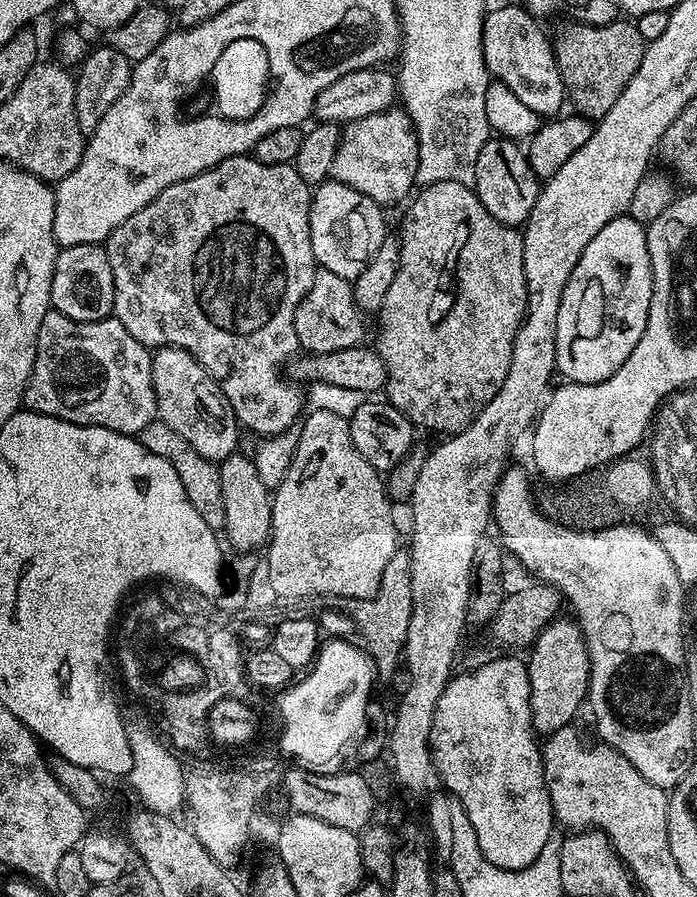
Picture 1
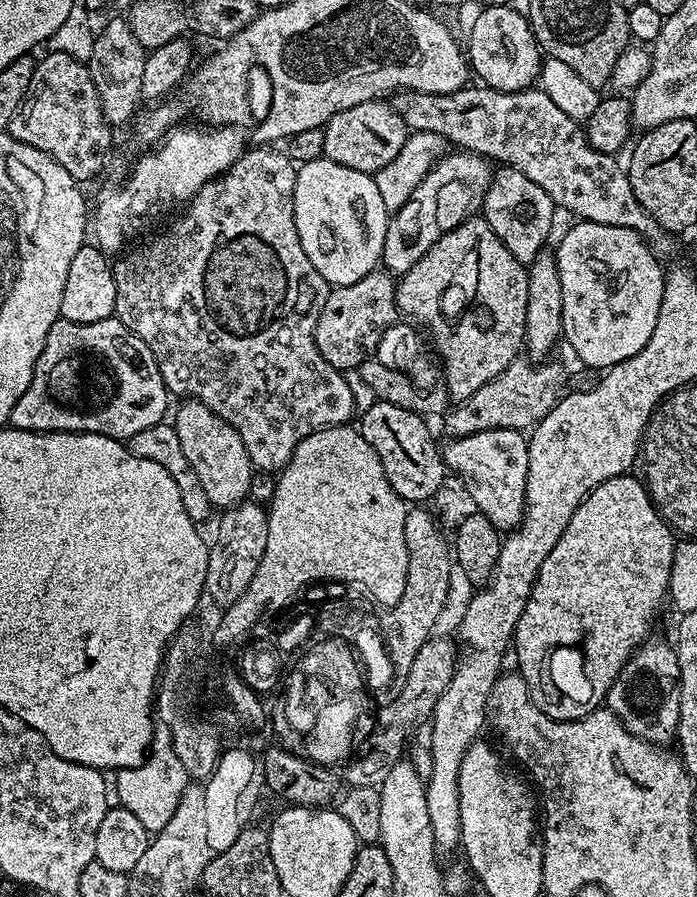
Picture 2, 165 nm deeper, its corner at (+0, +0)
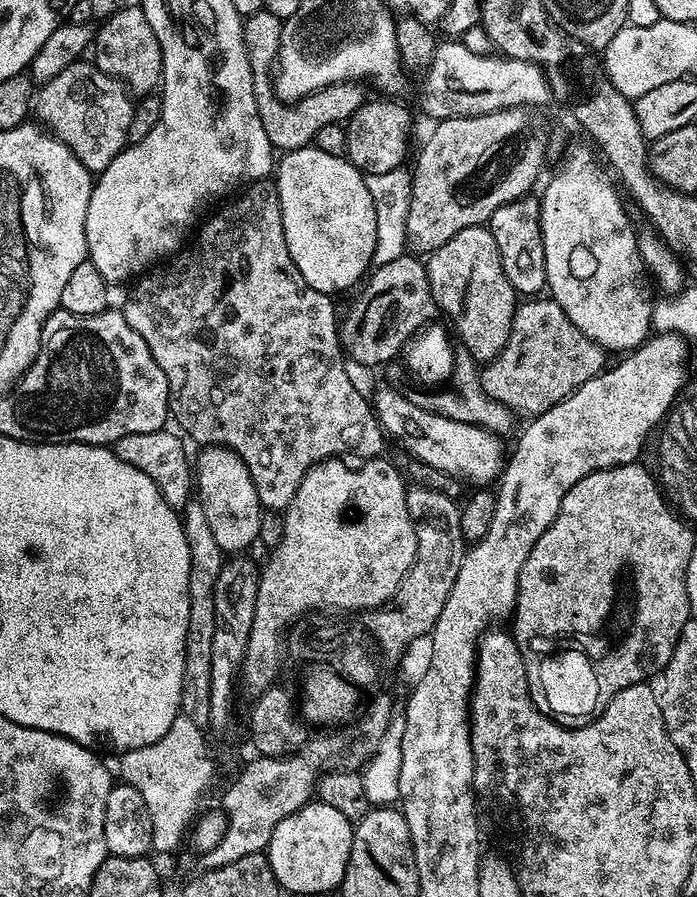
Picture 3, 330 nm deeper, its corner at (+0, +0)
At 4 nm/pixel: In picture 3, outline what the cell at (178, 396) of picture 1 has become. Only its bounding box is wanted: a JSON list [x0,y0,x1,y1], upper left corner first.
[194,446,262,554]

